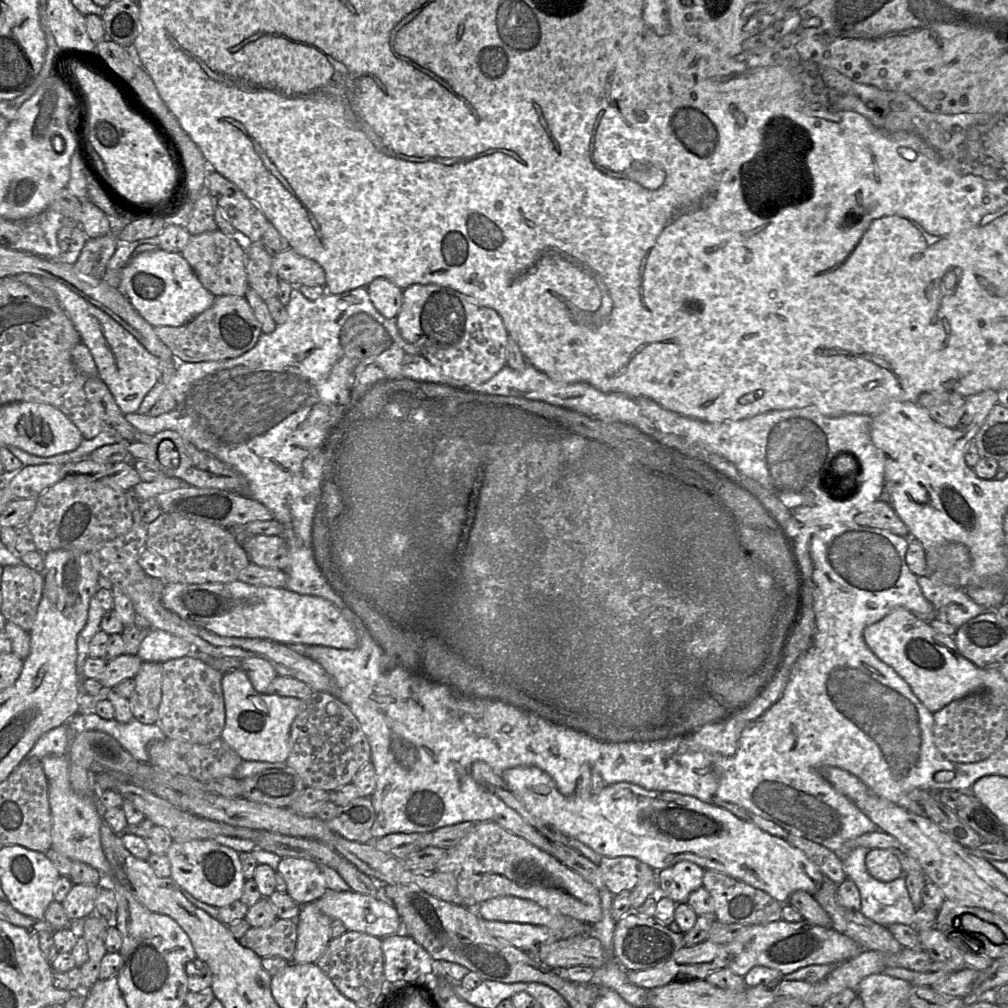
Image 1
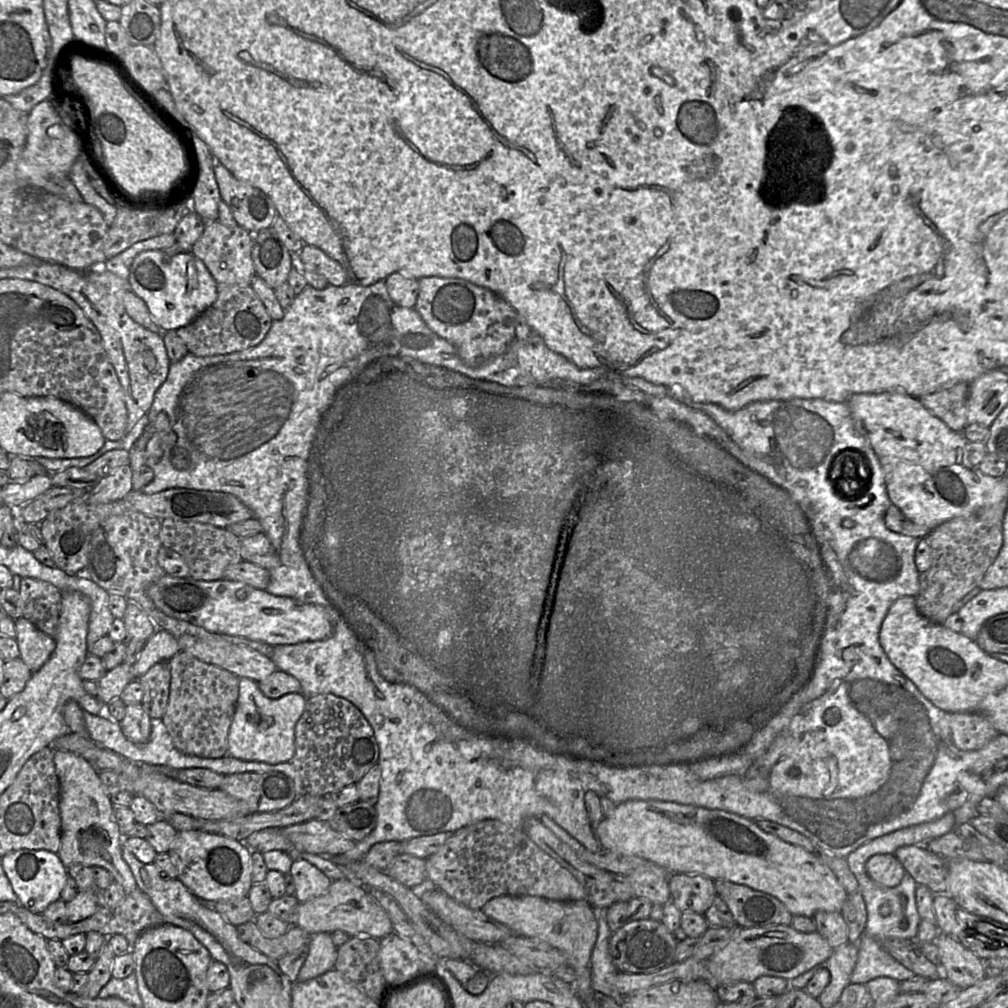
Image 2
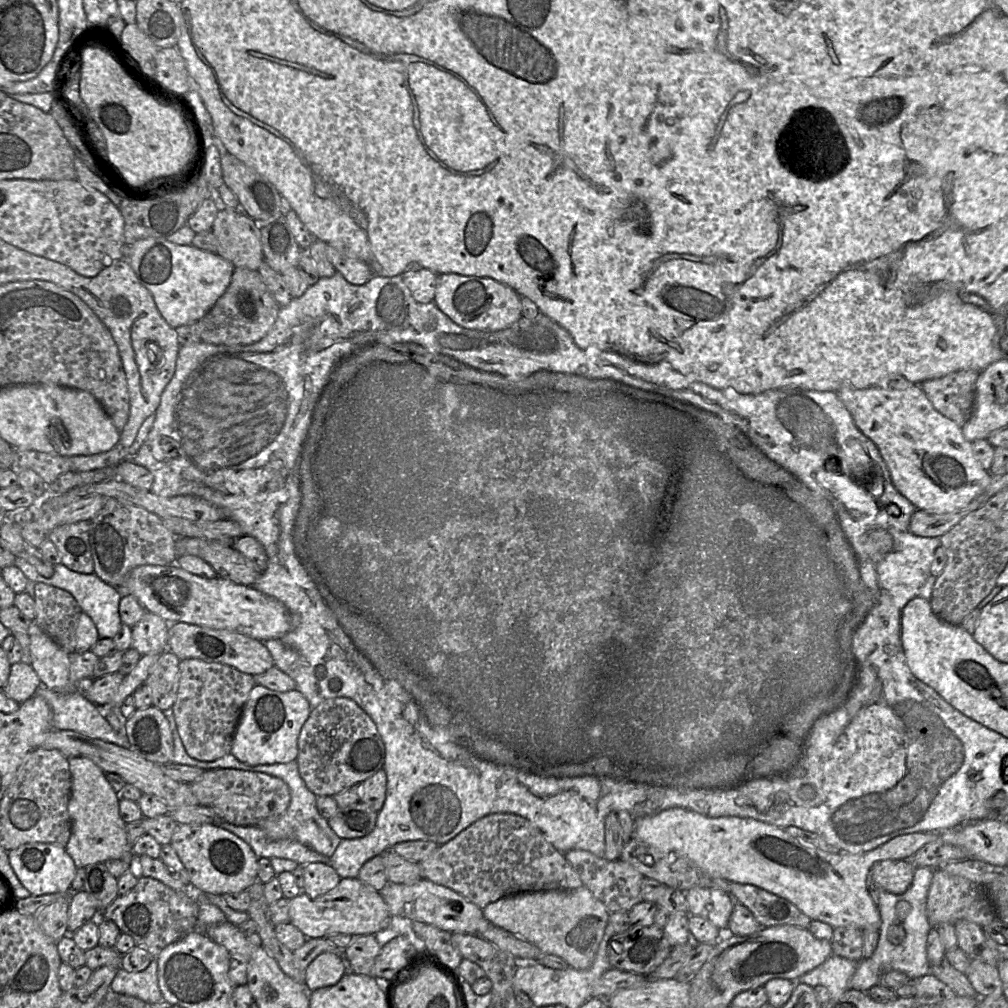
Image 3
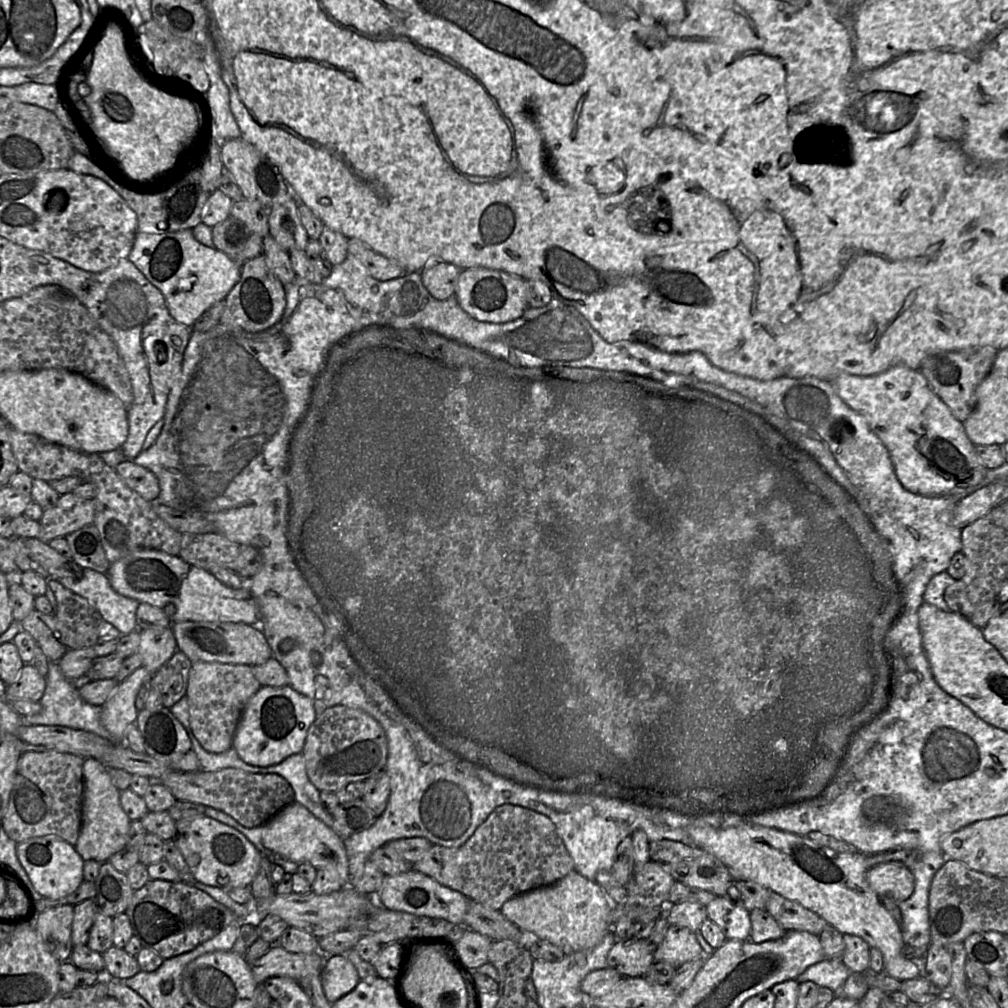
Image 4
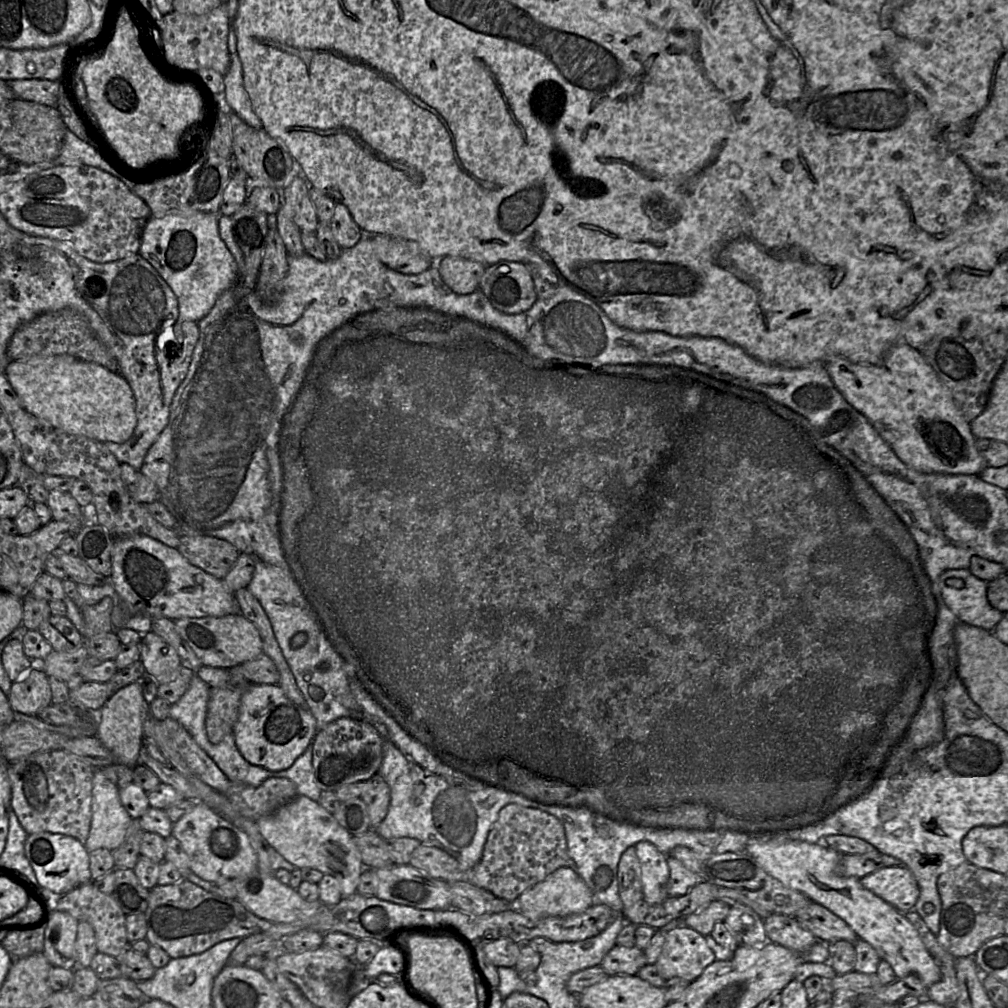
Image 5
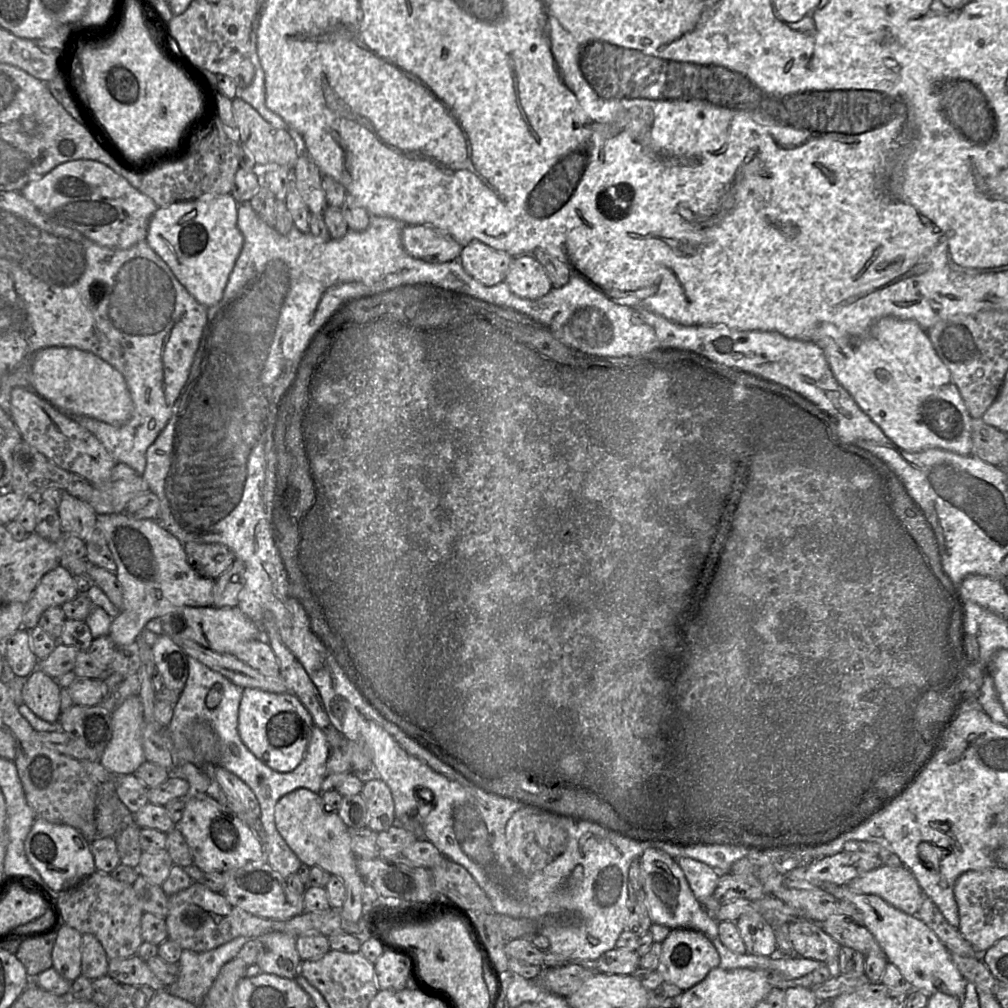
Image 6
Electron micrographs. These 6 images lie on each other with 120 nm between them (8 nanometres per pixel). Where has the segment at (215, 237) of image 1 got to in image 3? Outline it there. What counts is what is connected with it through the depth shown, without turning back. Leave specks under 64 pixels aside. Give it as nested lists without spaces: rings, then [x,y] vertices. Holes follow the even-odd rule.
[[[224,209],[211,228],[217,239],[216,253],[235,268],[258,270],[264,261],[260,225],[241,210]]]

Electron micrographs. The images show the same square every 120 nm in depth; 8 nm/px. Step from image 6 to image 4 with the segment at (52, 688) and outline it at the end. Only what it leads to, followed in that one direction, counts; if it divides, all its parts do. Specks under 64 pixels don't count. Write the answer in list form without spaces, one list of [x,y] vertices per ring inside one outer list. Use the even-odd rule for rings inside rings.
[[[32,664],[23,665],[17,679],[6,687],[9,700],[39,702],[46,687],[45,677]]]

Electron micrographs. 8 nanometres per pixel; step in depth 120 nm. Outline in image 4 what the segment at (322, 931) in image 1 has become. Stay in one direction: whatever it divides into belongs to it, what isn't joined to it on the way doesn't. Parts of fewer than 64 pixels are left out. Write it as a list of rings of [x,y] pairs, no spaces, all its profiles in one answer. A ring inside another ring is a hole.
[[[343,955],[326,956],[320,979],[331,1003],[351,992],[361,980],[355,966]]]

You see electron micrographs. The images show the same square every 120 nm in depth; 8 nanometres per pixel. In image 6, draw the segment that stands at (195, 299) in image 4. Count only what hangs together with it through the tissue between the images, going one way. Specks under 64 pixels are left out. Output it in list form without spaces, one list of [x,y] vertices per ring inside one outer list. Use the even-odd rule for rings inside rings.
[[[231,194],[205,196],[197,200],[158,207],[149,223],[146,242],[169,266],[185,289],[206,307],[211,307],[221,300],[229,276],[243,248],[244,237],[238,228],[238,207],[239,203]]]

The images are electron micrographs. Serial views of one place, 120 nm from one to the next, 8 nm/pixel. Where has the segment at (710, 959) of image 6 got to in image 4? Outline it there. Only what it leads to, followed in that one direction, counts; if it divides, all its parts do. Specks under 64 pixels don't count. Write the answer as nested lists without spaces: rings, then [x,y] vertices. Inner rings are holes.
[[[669,925],[663,941],[654,953],[655,962],[666,962],[675,968],[685,962],[705,957],[695,932],[676,925]]]

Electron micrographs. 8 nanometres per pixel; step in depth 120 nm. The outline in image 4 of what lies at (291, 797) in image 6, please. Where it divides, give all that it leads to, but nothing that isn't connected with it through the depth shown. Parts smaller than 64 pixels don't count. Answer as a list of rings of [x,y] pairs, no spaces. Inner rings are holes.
[[[294,802],[259,829],[262,844],[271,852],[297,864],[308,862],[316,869],[336,872],[345,885],[349,884],[348,859],[344,840],[305,806]]]

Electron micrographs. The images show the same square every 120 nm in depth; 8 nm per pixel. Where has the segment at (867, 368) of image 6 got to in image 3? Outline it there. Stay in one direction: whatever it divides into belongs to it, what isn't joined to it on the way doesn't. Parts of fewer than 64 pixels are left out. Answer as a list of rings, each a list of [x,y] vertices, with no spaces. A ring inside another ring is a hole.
[[[898,378],[893,384],[864,389],[843,386],[835,392],[852,415],[858,429],[877,446],[895,488],[918,510],[939,514],[958,511],[989,486],[991,474],[976,460],[972,443],[964,437],[961,427],[933,407],[920,385]]]

